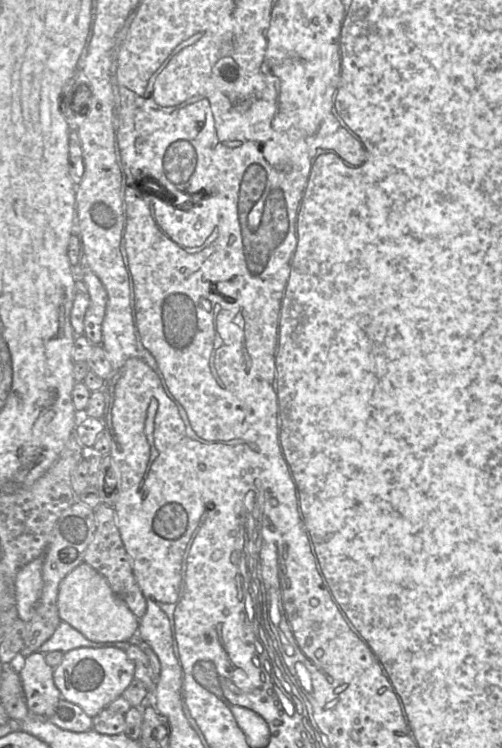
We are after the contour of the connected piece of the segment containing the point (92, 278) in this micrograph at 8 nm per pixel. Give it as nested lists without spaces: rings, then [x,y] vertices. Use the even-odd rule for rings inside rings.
[[[86,270],[82,280],[89,295],[89,306],[84,317],[83,334],[95,346],[102,342],[102,323],[107,304],[107,291],[100,279],[90,270]]]

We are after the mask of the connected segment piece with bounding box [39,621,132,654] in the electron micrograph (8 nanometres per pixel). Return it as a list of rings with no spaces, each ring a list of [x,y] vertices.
[[[61,621],[52,636],[41,645],[39,652],[43,654],[53,651],[66,653],[72,649],[81,647],[114,647],[125,650],[130,645],[130,642],[132,641],[93,642],[70,624]]]

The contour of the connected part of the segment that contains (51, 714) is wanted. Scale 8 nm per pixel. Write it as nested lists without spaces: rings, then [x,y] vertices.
[[[60,699],[45,714],[45,719],[57,727],[72,731],[85,732],[92,729],[93,719],[77,704]]]

